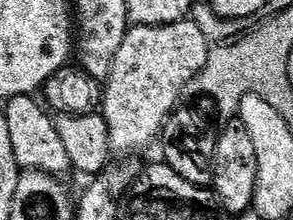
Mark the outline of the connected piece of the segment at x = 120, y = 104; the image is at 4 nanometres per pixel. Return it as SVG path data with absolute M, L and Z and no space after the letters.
M189 18L159 27L131 26L102 92L100 114L108 125L111 152L142 151L161 136L163 125L179 106L182 90L204 69L209 48L210 40Z

